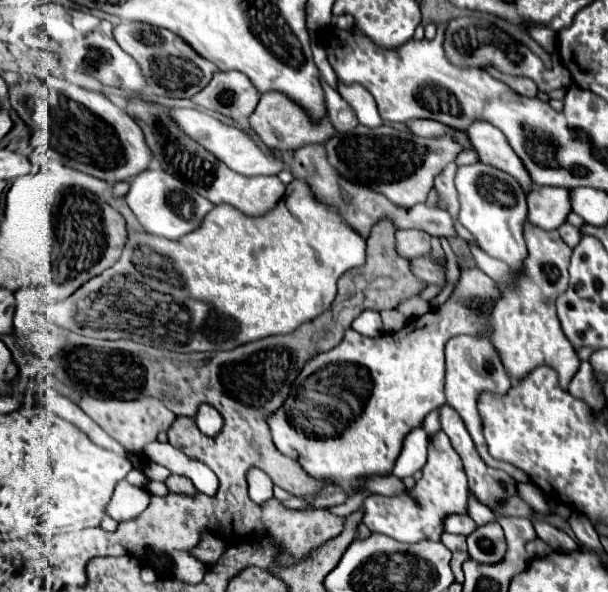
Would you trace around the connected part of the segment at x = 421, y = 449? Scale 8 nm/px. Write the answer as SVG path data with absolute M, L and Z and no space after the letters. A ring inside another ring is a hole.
M412 428L404 438L402 452L396 460L392 474L398 478L406 478L412 476L416 470L420 470L426 464L426 446L428 434L422 428Z

